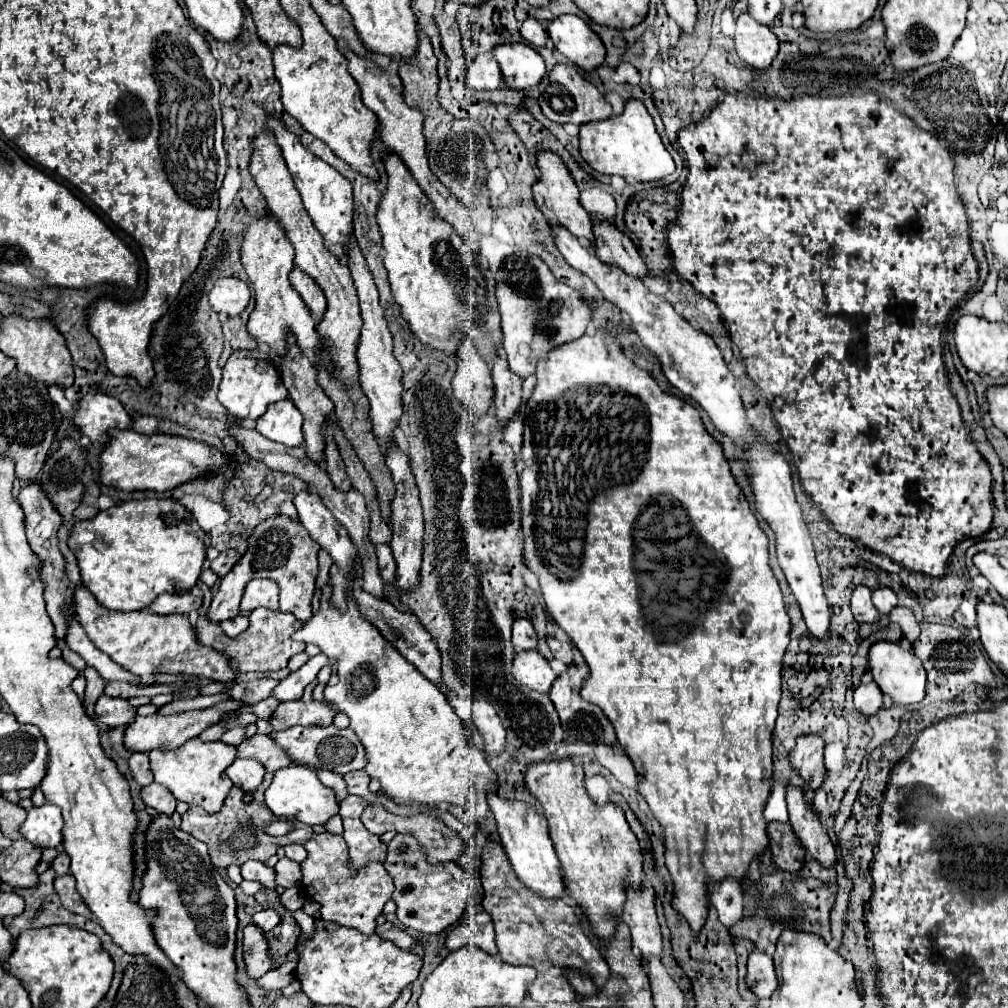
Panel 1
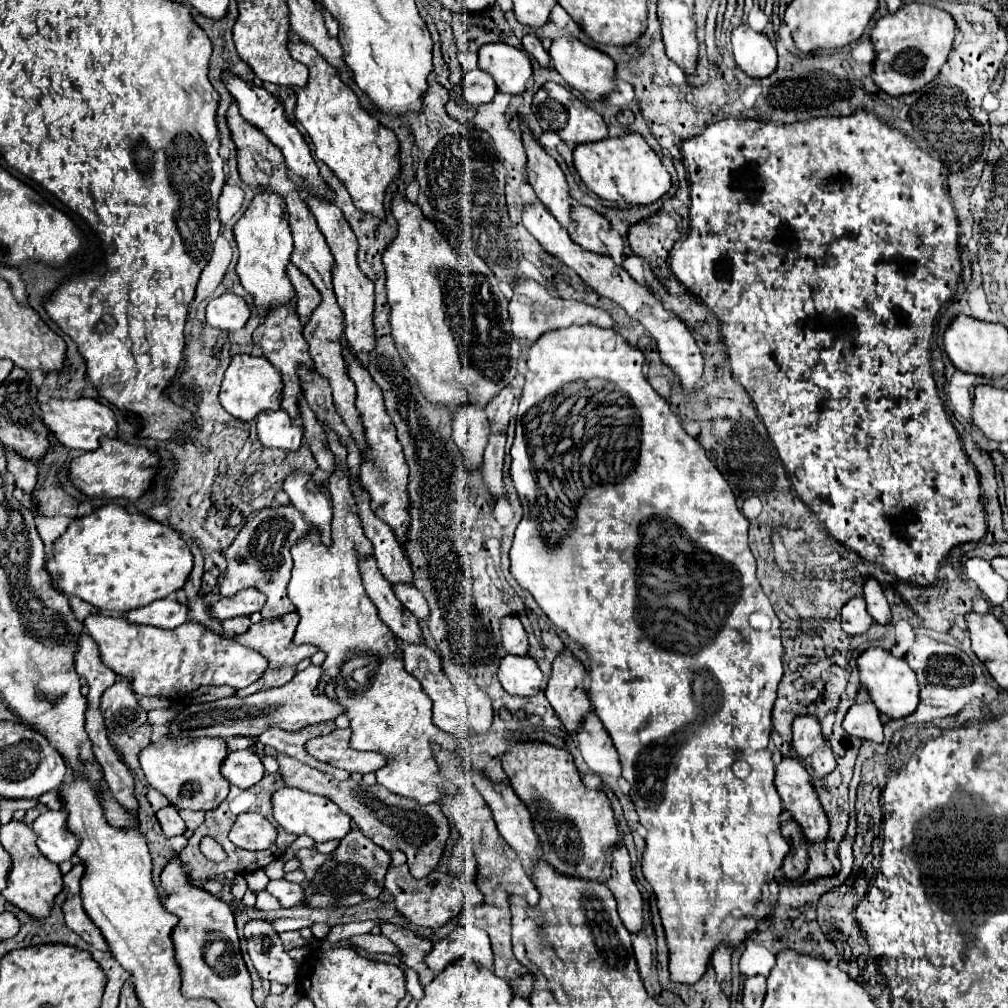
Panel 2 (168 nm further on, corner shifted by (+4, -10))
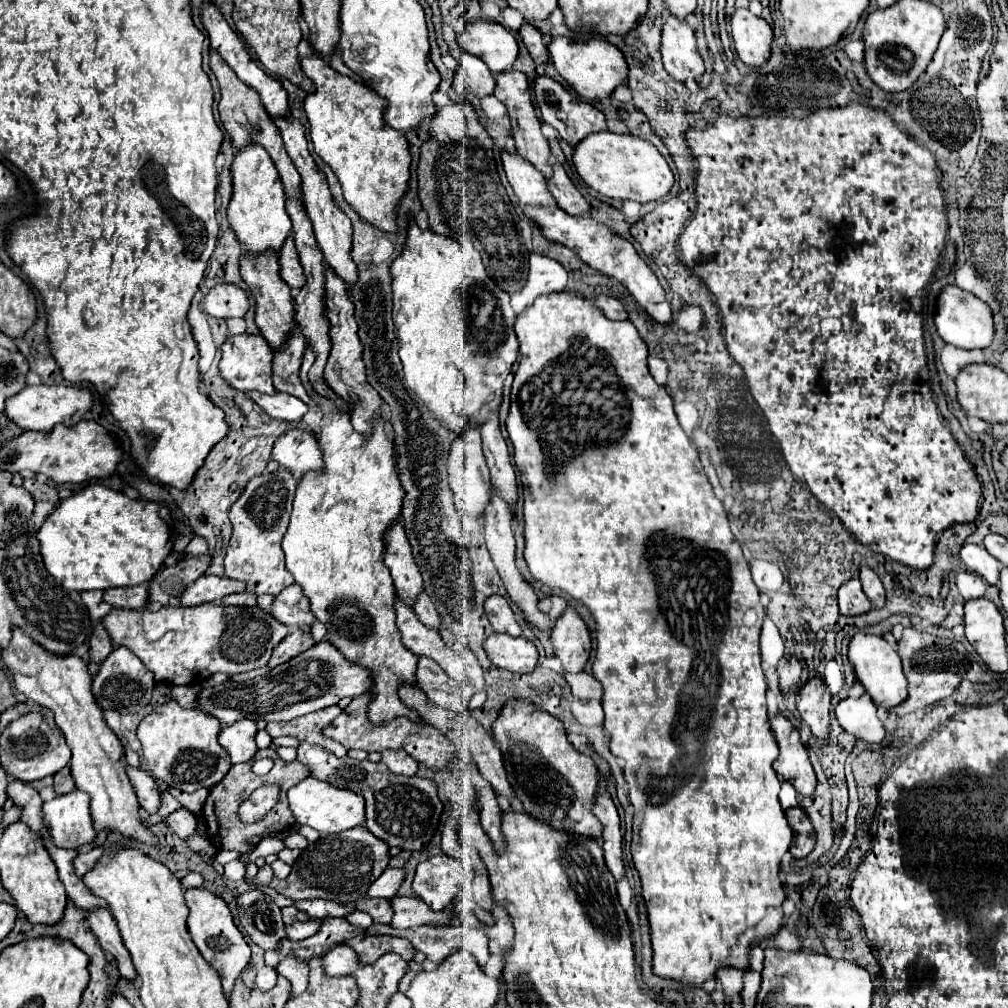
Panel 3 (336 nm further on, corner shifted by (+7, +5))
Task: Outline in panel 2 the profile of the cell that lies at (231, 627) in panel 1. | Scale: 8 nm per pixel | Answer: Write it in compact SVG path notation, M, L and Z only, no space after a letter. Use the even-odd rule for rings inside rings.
M248 616L230 618L230 620L224 620L222 626L224 626L226 634L230 634L230 636L232 636L232 634L242 634L242 632L248 630L248 626L250 626L250 618L248 618Z

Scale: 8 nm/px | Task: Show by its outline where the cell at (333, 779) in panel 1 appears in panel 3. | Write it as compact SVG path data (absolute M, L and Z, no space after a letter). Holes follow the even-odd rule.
M331 705L329 709L323 709L321 713L297 717L297 719L287 721L287 723L267 723L265 731L269 731L271 737L291 735L291 737L297 737L299 741L309 741L309 743L321 745L321 747L329 749L331 753L335 753L337 757L345 757L347 749L341 743L323 735L323 727L327 727L339 713L341 713L341 707Z

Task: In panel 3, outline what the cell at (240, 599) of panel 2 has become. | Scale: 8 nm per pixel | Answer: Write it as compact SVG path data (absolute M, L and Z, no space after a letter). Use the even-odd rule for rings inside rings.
M201 575L195 583L191 583L185 589L185 593L181 595L181 605L185 607L203 605L209 601L219 601L231 593L241 593L241 591L245 591L245 585L241 585L241 581L233 581L229 577Z

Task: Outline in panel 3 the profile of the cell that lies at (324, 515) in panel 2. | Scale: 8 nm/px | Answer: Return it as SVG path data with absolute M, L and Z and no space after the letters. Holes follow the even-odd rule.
M301 427L289 429L277 437L273 445L273 455L279 465L289 469L297 479L301 479L311 469L323 469L323 451L317 437Z

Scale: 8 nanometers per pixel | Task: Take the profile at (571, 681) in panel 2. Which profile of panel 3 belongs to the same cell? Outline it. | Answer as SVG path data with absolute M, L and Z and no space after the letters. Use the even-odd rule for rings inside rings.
M567 607L555 621L551 641L555 645L555 655L561 659L565 671L583 671L591 655L591 635L585 621L575 609Z

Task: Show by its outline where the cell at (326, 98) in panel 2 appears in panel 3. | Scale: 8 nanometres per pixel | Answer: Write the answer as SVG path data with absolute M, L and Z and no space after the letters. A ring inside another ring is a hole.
M317 55L303 59L301 65L315 85L315 93L305 99L315 153L337 175L345 201L363 221L381 231L397 233L395 209L409 191L411 155L403 133L395 133L395 129L389 129L385 123L387 101L371 93L363 83L337 73Z

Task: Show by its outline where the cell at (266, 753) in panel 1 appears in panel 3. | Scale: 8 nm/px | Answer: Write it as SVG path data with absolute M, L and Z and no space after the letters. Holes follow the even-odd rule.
M311 743L299 745L297 759L311 769L311 775L315 779L327 781L339 789L349 789L353 793L361 793L365 797L367 829L375 837L385 841L389 847L419 851L431 841L431 837L439 825L441 811L443 811L441 799L437 797L437 785L431 779L395 775L381 761L371 763L367 759L357 761L351 757L335 757L331 751L323 749L319 745L311 745Z

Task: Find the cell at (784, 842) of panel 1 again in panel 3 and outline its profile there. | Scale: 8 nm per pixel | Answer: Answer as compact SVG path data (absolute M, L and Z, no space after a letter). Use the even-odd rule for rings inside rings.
M799 805L787 809L785 815L787 815L789 825L791 825L793 831L795 831L795 837L793 837L793 843L791 843L789 851L791 851L791 855L793 855L795 859L803 859L803 857L807 857L807 855L813 851L813 847L815 847L815 829L813 829L813 825L811 825L805 809L799 807Z

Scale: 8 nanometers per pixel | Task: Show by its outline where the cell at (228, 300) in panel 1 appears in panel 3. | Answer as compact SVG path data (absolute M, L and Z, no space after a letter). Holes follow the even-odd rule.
M215 285L203 297L203 311L211 317L243 317L249 309L247 293L237 285Z

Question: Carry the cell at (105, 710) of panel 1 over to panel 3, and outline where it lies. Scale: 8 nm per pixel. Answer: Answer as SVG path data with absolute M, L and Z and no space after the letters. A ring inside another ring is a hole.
M117 647L101 663L97 677L93 679L93 695L97 697L97 703L103 709L115 709L121 715L137 713L139 709L143 709L151 701L153 687L155 687L153 673L149 673L149 669L145 669L145 665L127 647Z

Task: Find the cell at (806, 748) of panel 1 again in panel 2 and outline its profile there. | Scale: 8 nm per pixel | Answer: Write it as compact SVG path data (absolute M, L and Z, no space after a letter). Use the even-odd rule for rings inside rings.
M798 716L794 720L792 748L812 768L816 778L826 778L836 768L834 754L824 742L820 722L814 716Z

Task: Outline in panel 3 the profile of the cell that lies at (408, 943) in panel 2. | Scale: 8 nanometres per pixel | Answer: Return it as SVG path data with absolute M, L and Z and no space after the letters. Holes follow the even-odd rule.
M351 829L349 833L335 833L335 835L323 835L315 843L309 843L299 859L293 863L293 871L287 879L275 879L271 877L269 864L259 869L257 881L261 885L277 889L281 895L291 897L295 901L299 899L327 899L335 903L355 903L359 911L365 911L373 917L375 923L391 923L393 909L391 899L371 899L367 897L367 889L371 883L387 869L389 865L389 847L385 841L373 837L369 829Z

